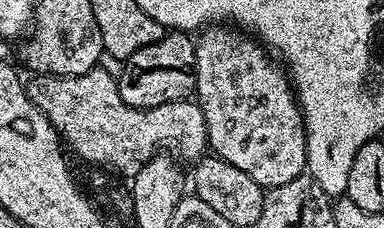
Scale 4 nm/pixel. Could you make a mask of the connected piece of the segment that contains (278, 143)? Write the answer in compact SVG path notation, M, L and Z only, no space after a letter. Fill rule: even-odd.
M223 23L204 28L195 41L193 97L201 107L201 115L205 115L207 143L214 156L245 171L245 175L262 185L264 190L276 189L304 176L307 167L307 132L303 126L303 112L299 110L286 68L274 56L269 55L258 40Z

